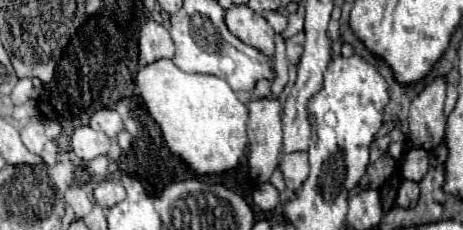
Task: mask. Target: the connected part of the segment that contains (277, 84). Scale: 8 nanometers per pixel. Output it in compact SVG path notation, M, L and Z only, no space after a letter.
M276 36L274 70L276 70L276 80L274 80L274 84L272 84L272 92L270 92L272 98L280 96L280 92L282 92L284 86L288 84L288 58L286 58L286 50L284 50L284 40L282 40L280 36Z

